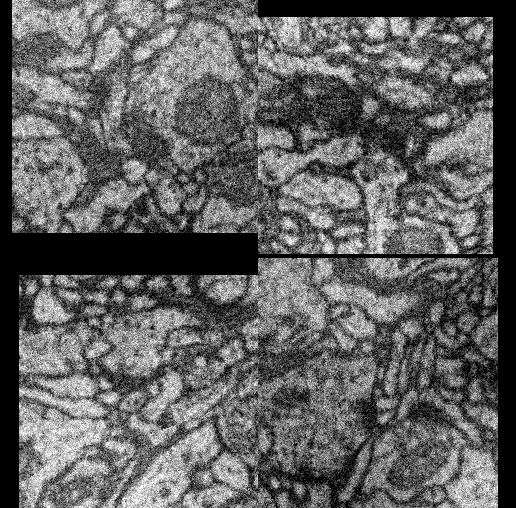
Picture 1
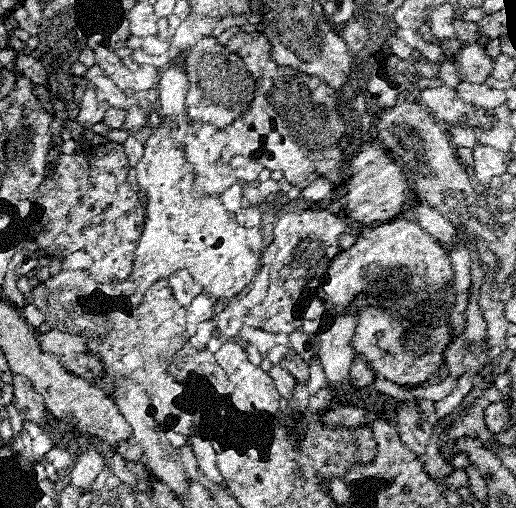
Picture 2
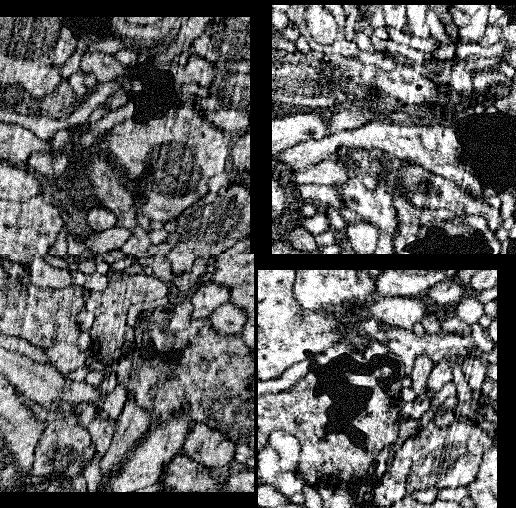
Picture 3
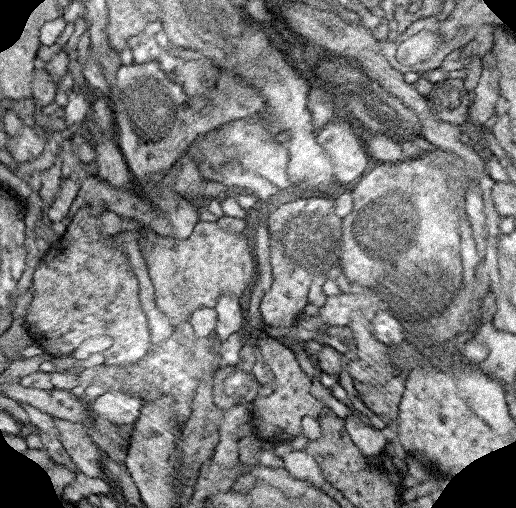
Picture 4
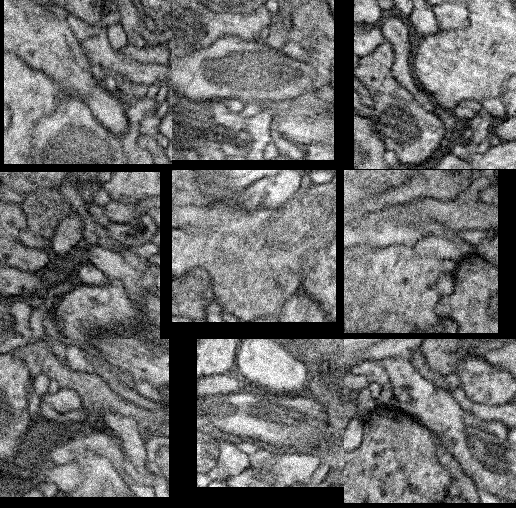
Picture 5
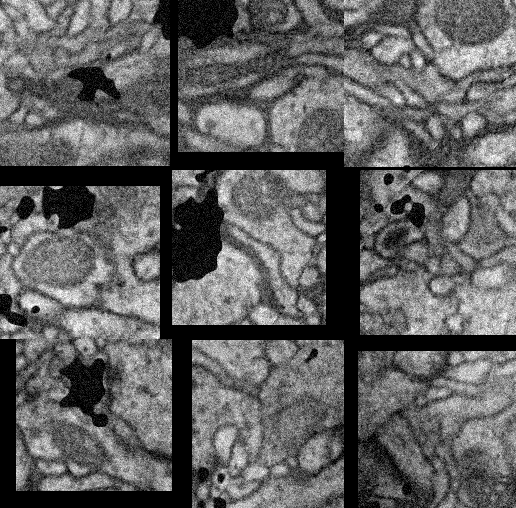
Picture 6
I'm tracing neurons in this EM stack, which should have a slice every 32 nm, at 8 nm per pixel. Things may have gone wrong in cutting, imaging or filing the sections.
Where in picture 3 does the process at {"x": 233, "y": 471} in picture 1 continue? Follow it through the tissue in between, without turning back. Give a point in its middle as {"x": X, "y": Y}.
{"x": 206, "y": 446}

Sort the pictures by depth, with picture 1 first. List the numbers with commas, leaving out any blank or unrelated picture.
1, 4, 3, 6, 5, 2

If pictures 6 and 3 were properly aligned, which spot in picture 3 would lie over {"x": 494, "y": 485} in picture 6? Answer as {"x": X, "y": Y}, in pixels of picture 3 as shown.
{"x": 44, "y": 485}

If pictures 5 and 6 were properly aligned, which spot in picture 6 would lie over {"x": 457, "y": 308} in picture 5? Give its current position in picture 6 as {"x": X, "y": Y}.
{"x": 436, "y": 307}

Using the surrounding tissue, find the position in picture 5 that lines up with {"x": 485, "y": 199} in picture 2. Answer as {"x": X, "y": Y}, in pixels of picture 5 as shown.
{"x": 207, "y": 434}

